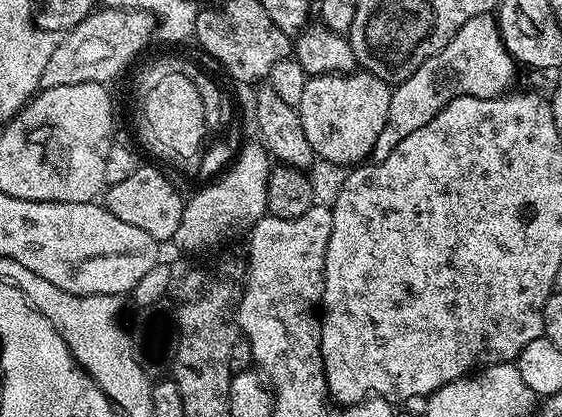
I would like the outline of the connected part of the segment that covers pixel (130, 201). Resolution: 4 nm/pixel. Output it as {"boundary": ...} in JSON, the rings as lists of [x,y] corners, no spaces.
{"boundary":[[[143,164],[136,165],[135,171],[125,180],[110,183],[105,190],[105,205],[109,212],[113,212],[113,216],[117,216],[117,220],[125,220],[125,224],[133,224],[144,232],[149,232],[149,236],[153,236],[160,244],[170,243],[174,239],[177,224],[181,224],[184,201],[184,195],[179,195],[178,188],[157,167],[143,166]]]}

